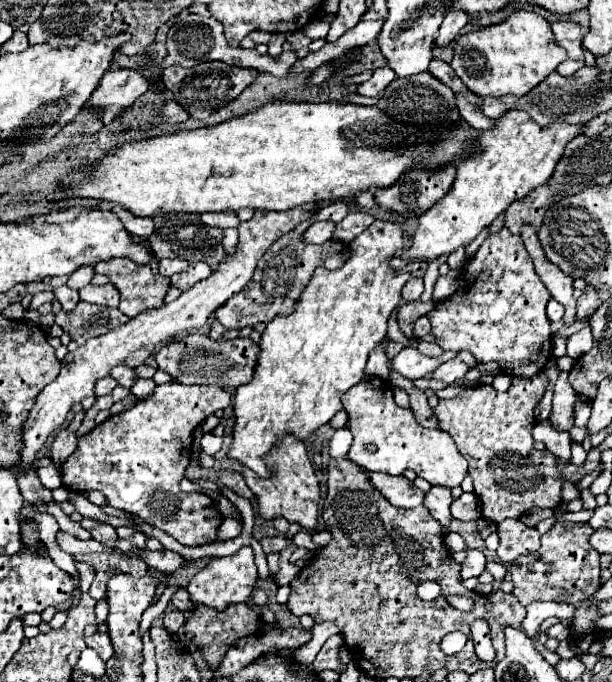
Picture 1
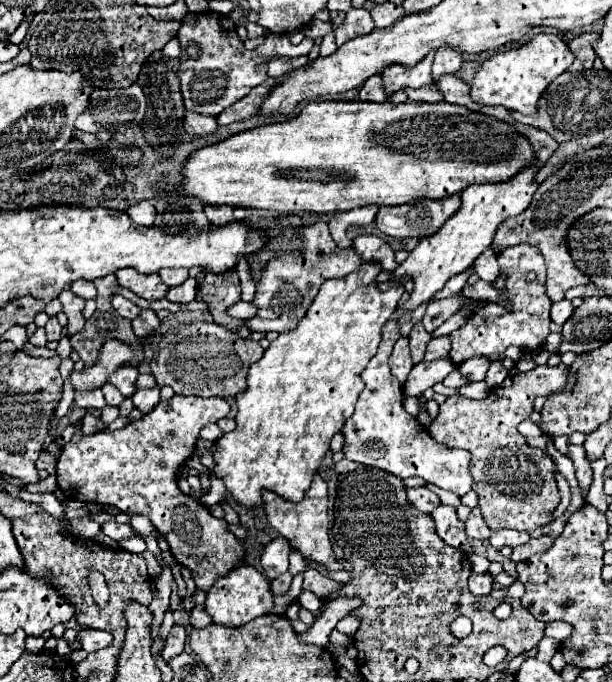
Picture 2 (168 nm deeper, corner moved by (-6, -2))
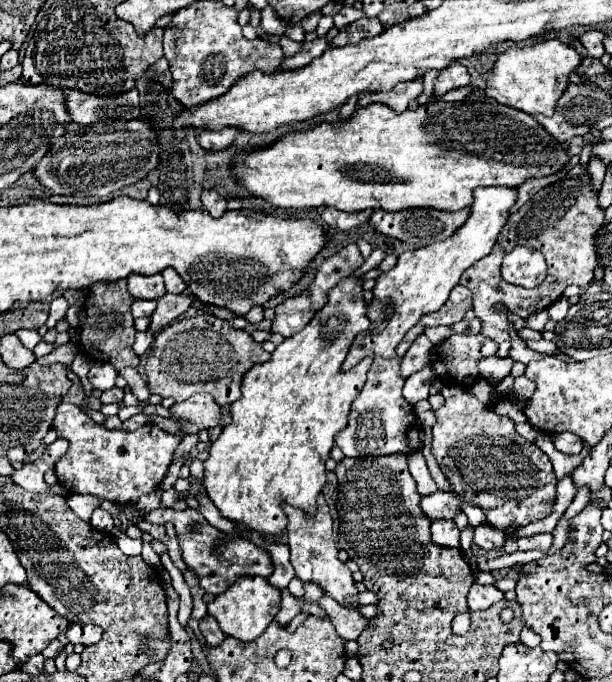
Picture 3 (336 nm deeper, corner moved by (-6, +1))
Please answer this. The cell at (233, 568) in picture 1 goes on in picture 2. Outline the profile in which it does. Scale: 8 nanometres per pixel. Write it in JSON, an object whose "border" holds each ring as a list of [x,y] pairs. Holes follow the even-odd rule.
{"border":[[[240,565],[232,569],[228,575],[220,577],[208,591],[206,591],[206,611],[218,625],[226,627],[240,627],[254,617],[272,613],[272,593],[266,577],[258,573],[252,565]]]}

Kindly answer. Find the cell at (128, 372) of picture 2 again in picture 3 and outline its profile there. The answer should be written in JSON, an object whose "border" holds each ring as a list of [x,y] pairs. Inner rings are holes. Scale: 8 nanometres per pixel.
{"border":[[[94,362],[90,372],[88,372],[88,380],[90,384],[96,388],[96,390],[108,390],[114,386],[114,380],[116,380],[118,372],[114,370],[112,364],[100,364],[100,362]]]}

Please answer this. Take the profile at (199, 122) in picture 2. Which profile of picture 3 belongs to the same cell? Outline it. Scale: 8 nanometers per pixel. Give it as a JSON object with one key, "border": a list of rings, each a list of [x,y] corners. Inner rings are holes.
{"border":[[[224,128],[224,130],[220,130],[220,132],[202,130],[202,132],[198,134],[198,142],[200,142],[200,146],[202,146],[204,150],[216,152],[216,150],[224,150],[224,148],[232,146],[234,140],[236,140],[236,134],[238,134],[236,128]]]}

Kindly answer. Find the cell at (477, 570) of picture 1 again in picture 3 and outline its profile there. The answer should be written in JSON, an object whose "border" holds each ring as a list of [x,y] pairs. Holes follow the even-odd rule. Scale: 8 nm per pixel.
{"border":[[[474,584],[468,594],[468,606],[470,606],[470,610],[484,610],[484,608],[490,608],[492,604],[500,602],[502,598],[504,598],[504,594],[496,586]]]}

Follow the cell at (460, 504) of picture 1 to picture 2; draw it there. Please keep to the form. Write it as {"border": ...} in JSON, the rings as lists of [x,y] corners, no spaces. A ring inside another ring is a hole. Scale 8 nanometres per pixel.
{"border":[[[474,507],[474,509],[470,511],[470,517],[466,519],[466,535],[468,535],[468,537],[474,537],[474,539],[488,539],[488,537],[492,535],[492,531],[490,531],[488,525],[484,523],[478,507]]]}

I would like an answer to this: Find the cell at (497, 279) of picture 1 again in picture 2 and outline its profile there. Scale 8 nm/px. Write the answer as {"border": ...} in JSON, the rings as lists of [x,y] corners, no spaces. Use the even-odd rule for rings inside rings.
{"border":[[[512,245],[500,251],[498,255],[500,273],[506,277],[506,289],[504,297],[512,305],[512,309],[506,309],[500,303],[480,303],[474,315],[466,321],[464,327],[450,333],[452,349],[450,359],[460,365],[462,361],[474,357],[474,355],[496,355],[504,353],[510,345],[516,345],[522,351],[540,351],[546,343],[546,337],[550,335],[550,305],[552,301],[546,295],[544,281],[546,281],[546,269],[544,259],[540,251],[532,245]]]}

